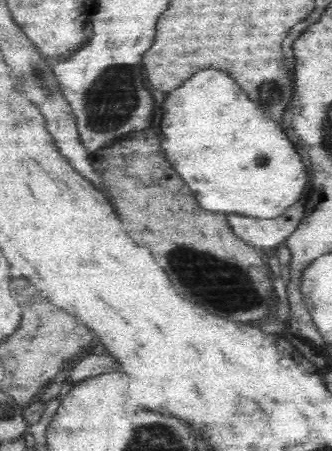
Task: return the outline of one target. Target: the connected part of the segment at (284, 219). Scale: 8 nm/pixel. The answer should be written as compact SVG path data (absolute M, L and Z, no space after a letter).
M297 202L275 218L255 218L235 213L229 214L227 220L233 232L247 244L269 250L285 243L299 226L303 215L304 206Z

